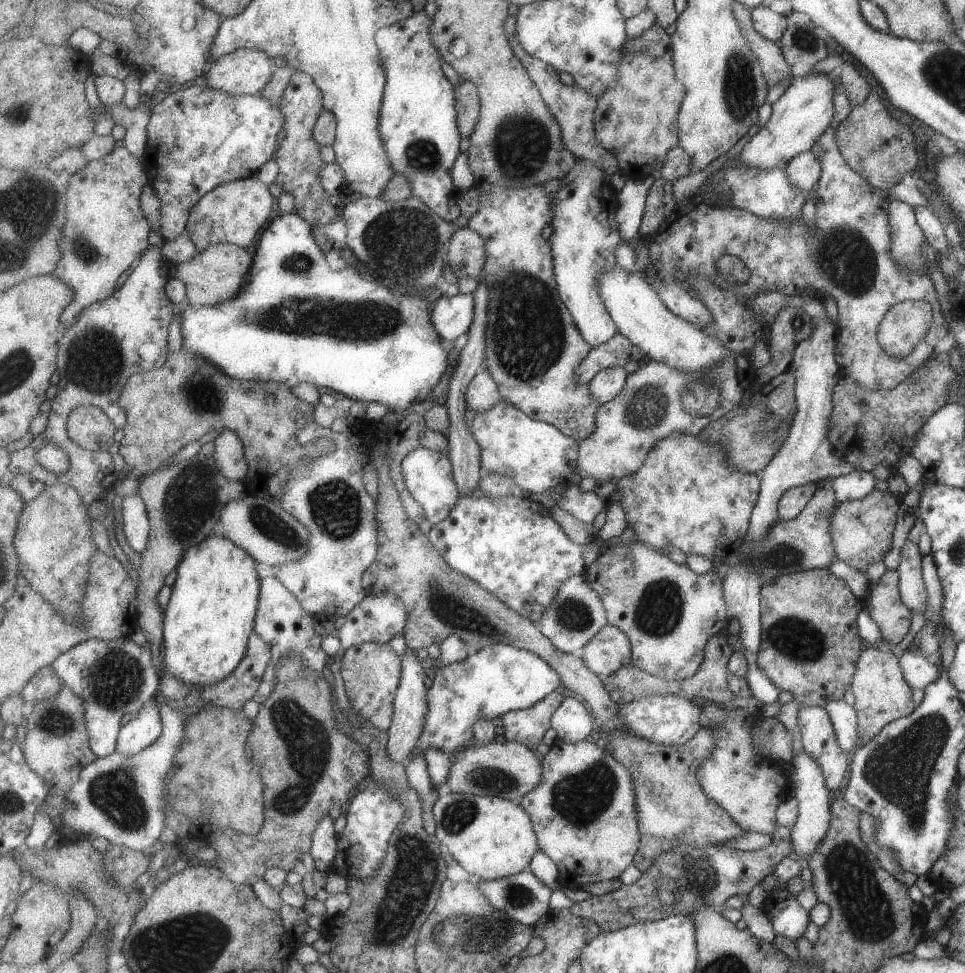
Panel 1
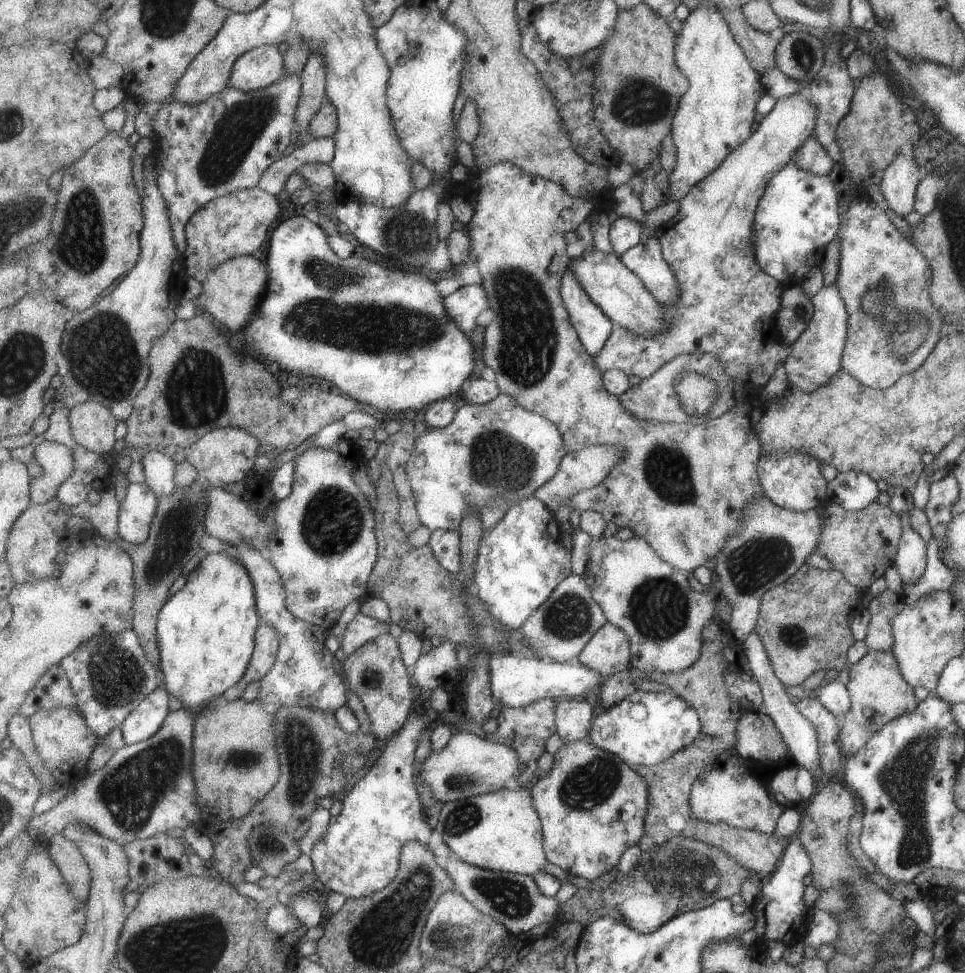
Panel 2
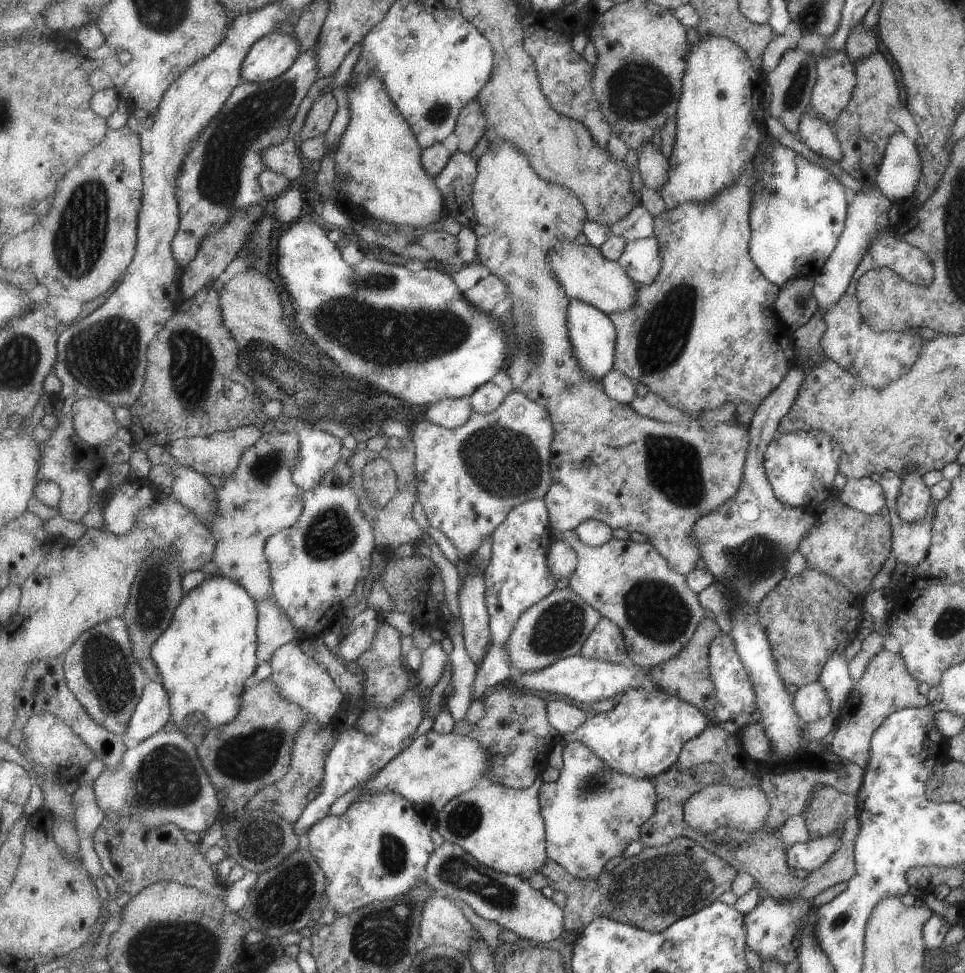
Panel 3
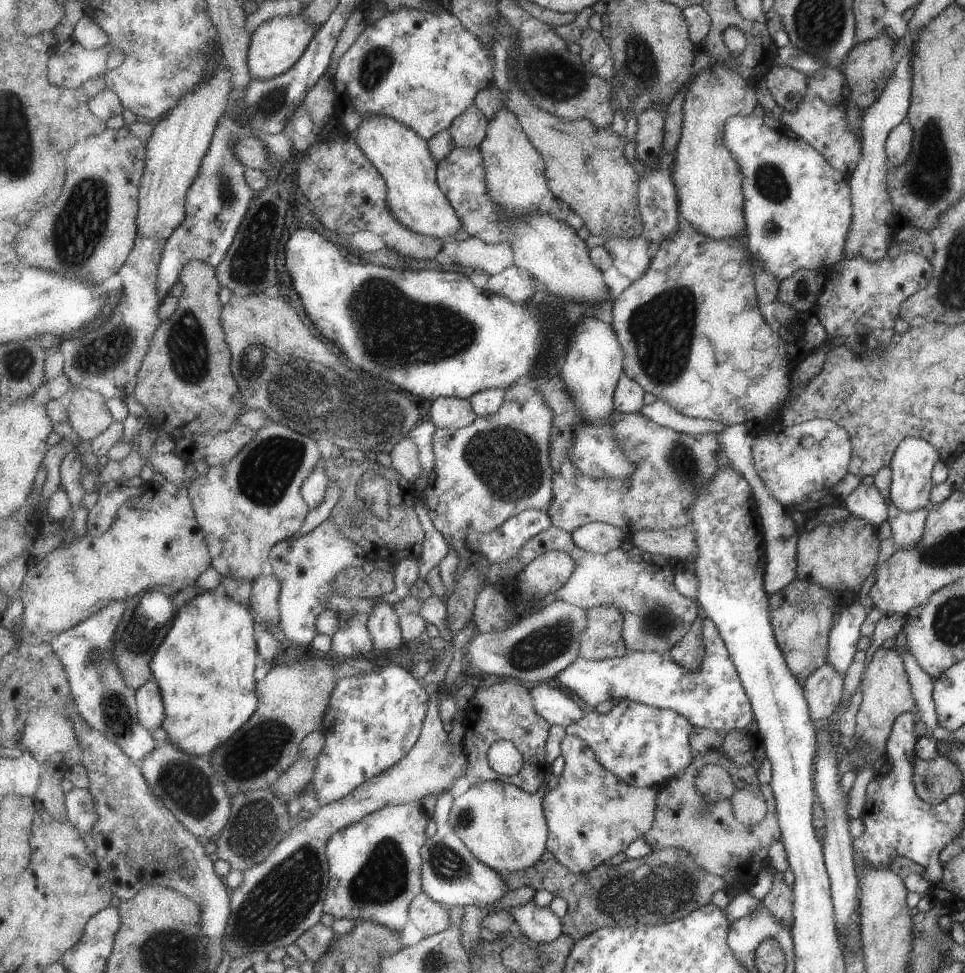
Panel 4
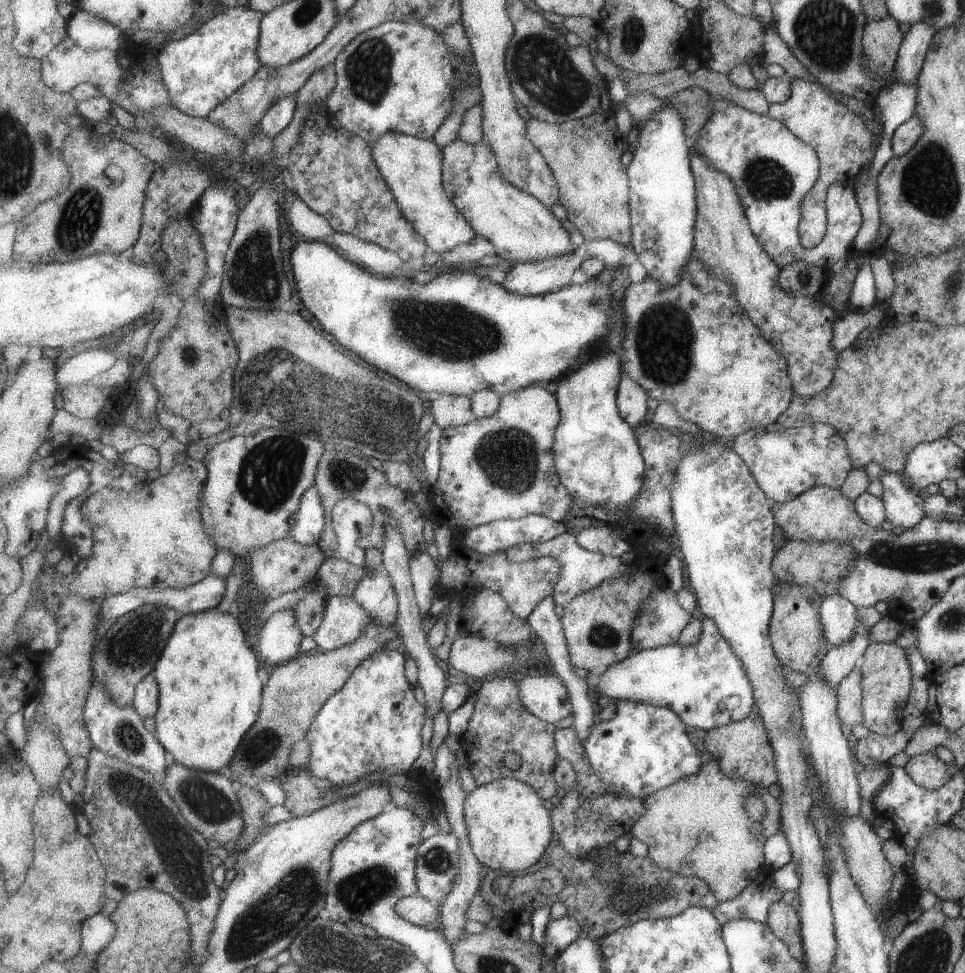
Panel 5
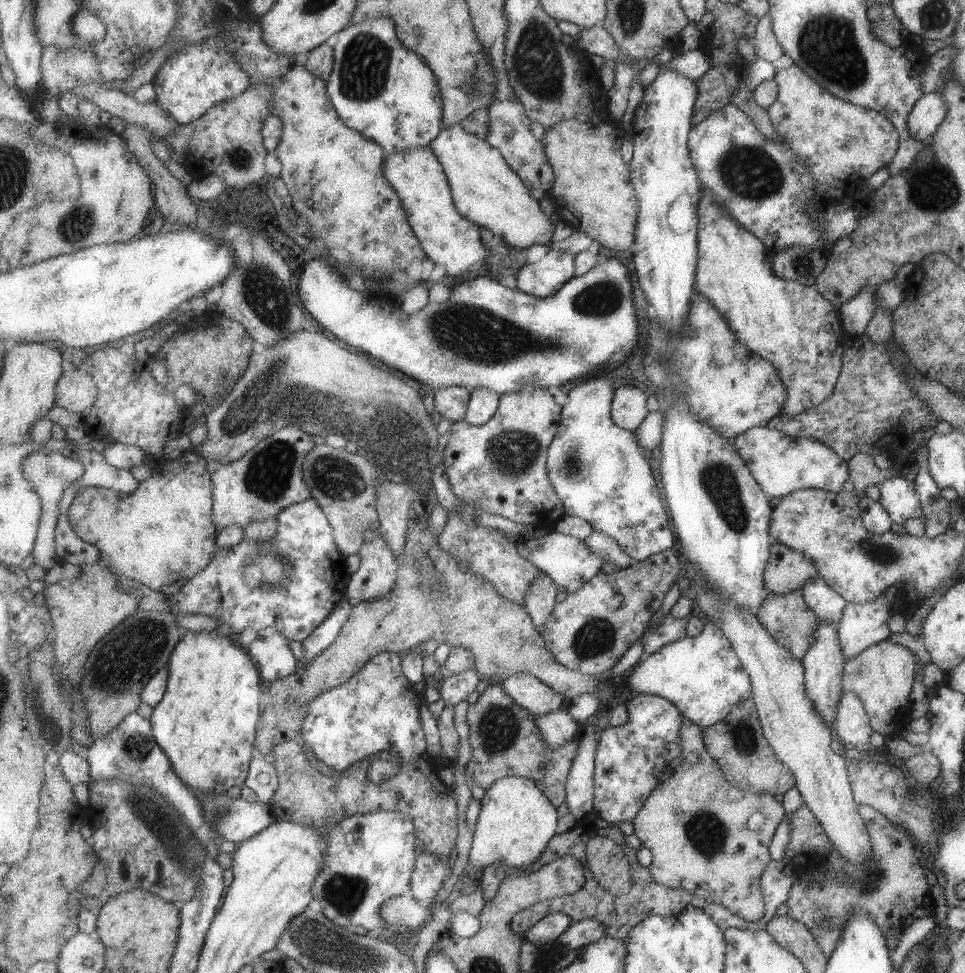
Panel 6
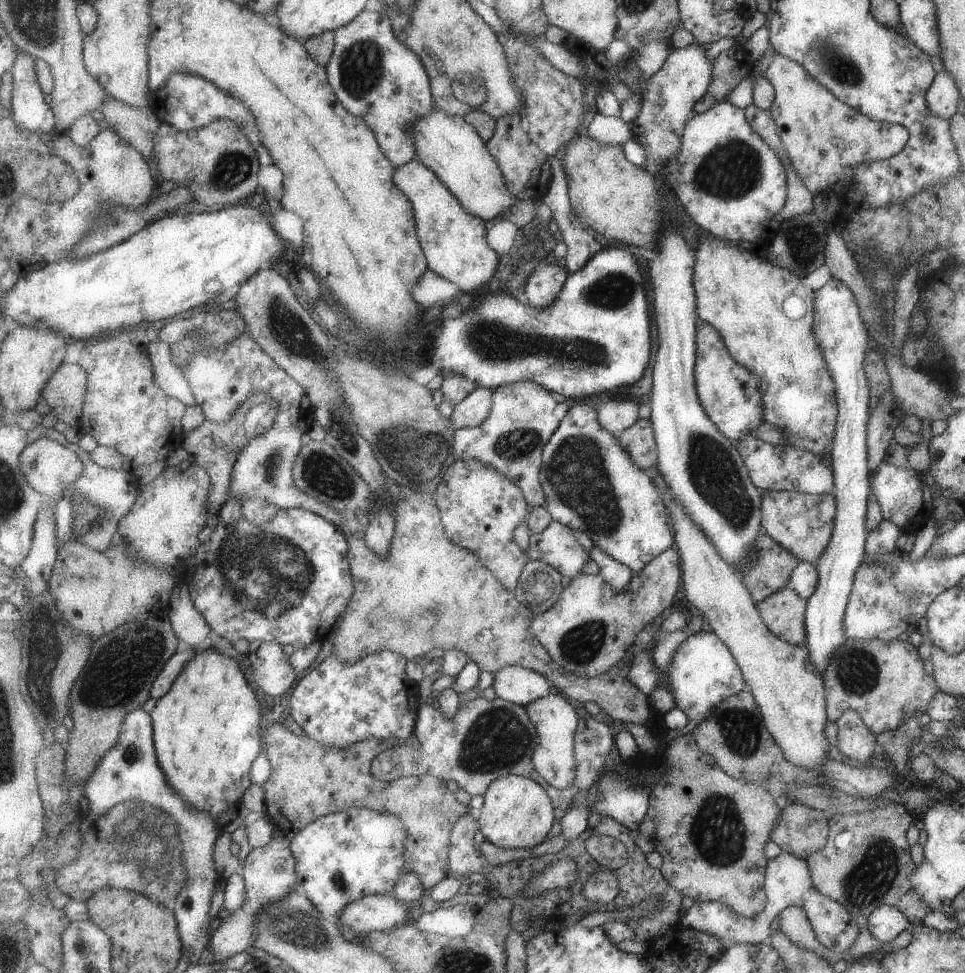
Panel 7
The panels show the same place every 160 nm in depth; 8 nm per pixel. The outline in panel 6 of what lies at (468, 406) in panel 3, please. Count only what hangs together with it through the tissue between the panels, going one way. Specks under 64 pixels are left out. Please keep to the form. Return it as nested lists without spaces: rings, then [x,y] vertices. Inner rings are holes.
[[[451,386],[436,392],[436,410],[439,415],[453,423],[463,421],[472,391],[465,386]]]

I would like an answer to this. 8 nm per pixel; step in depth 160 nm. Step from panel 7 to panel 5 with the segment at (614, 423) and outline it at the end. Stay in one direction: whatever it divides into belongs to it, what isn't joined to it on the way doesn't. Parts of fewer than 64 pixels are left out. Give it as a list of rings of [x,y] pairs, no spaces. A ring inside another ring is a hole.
[[[631,376],[622,380],[618,388],[618,407],[623,420],[634,428],[648,421],[651,414],[647,402],[648,392],[636,380]]]

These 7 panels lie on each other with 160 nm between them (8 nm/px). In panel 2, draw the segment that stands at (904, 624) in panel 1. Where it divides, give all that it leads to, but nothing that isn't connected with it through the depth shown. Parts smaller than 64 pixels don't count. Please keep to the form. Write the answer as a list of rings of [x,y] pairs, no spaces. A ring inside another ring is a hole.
[[[884,589],[866,603],[869,624],[863,639],[867,650],[891,650],[893,644],[891,619],[905,606],[901,594]]]

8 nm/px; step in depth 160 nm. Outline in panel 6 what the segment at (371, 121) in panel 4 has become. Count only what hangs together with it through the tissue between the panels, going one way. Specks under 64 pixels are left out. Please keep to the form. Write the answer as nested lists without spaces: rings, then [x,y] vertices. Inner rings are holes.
[[[409,148],[393,152],[385,160],[383,172],[403,198],[411,227],[434,264],[445,266],[447,275],[455,277],[473,268],[471,266],[477,262],[487,260],[489,250],[481,240],[481,226],[459,213],[443,164],[431,148]]]

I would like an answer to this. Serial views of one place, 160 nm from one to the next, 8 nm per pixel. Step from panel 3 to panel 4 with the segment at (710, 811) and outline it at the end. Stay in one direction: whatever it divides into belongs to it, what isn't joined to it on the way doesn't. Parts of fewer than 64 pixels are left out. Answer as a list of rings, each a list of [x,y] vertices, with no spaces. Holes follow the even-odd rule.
[[[746,785],[738,790],[732,797],[732,804],[735,817],[746,826],[761,824],[766,816],[766,800],[758,785]]]

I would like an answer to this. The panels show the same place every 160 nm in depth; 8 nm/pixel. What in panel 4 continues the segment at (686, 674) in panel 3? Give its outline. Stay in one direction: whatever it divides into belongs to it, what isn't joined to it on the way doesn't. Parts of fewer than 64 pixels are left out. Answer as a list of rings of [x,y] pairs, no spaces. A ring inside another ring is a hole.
[[[704,619],[695,620],[691,630],[668,654],[677,664],[683,664],[689,672],[697,672],[705,659]]]

